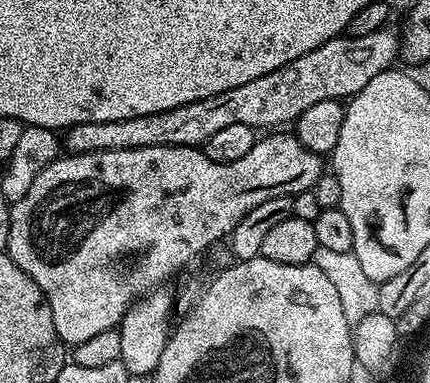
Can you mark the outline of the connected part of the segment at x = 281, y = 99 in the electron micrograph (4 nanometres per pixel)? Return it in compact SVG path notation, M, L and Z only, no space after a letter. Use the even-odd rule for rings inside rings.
M389 30L367 33L367 37L332 39L271 73L263 73L263 77L255 77L255 81L247 81L247 85L235 85L235 89L223 89L223 93L215 93L187 105L163 109L163 113L127 117L127 121L91 121L75 125L64 132L64 150L78 155L107 149L201 147L211 133L227 125L247 125L254 129L284 128L284 123L292 124L301 116L303 109L315 105L315 101L348 100L357 95L371 77L379 77L379 73L390 70L399 59L399 35L396 30Z

